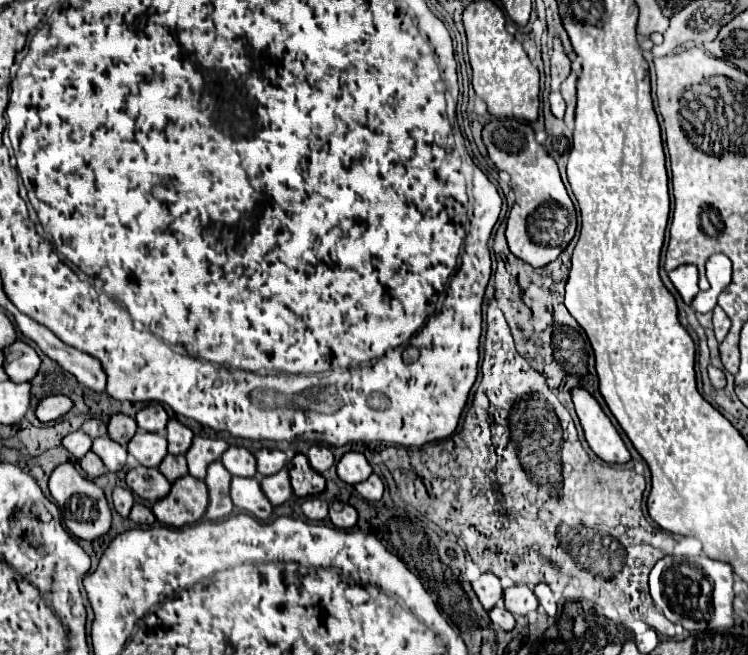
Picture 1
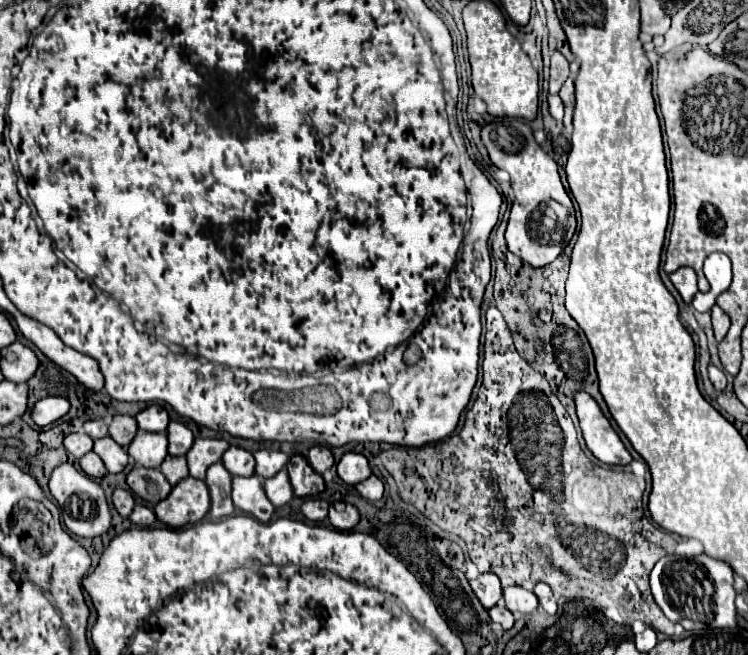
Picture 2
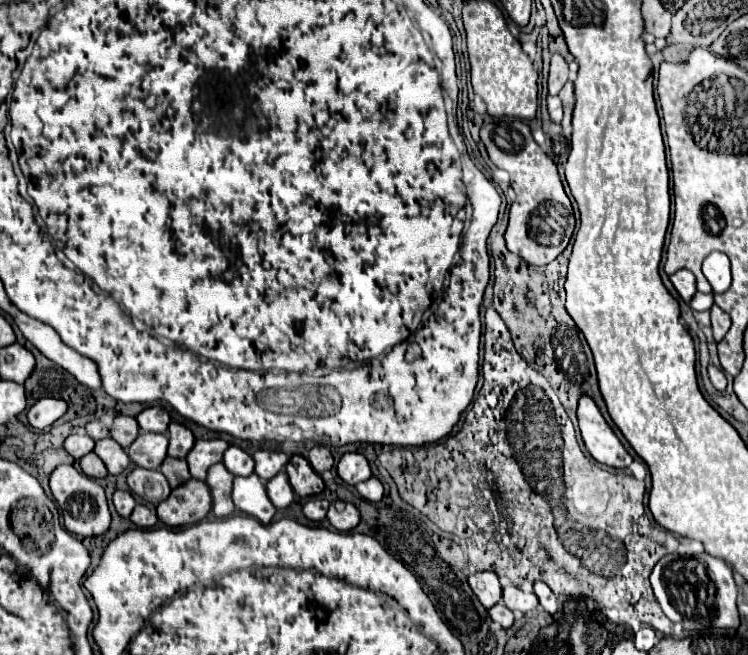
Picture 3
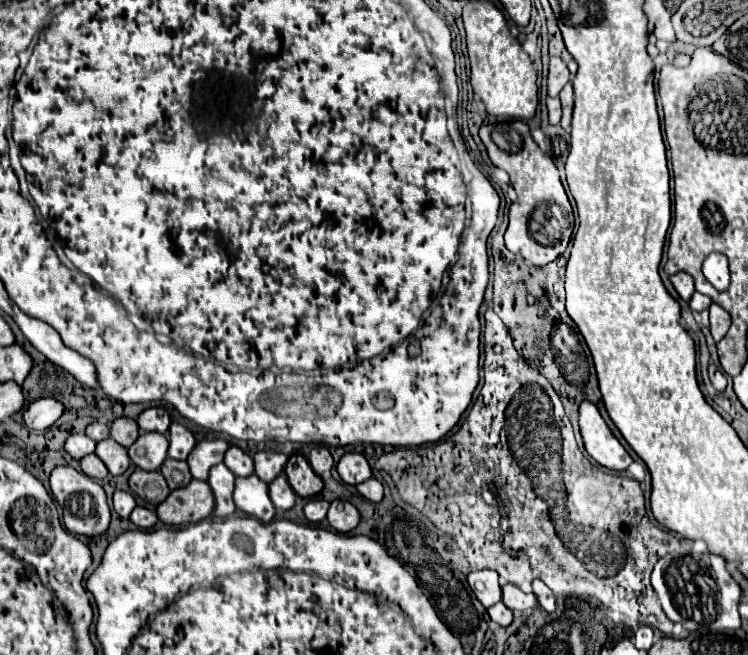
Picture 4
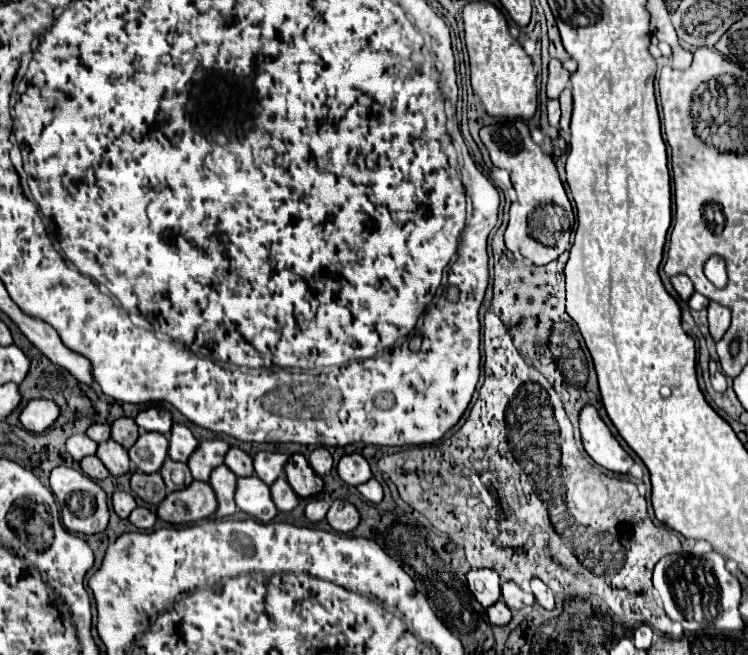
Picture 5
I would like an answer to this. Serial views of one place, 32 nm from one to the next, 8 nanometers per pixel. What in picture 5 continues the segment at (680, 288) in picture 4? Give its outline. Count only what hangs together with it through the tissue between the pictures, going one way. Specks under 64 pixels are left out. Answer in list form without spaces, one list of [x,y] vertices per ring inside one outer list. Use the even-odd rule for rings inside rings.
[[[676,274],[674,278],[670,278],[670,282],[672,282],[674,290],[678,292],[678,296],[682,300],[690,300],[690,296],[694,294],[694,286],[692,286],[692,280],[690,278],[686,278],[684,274]]]

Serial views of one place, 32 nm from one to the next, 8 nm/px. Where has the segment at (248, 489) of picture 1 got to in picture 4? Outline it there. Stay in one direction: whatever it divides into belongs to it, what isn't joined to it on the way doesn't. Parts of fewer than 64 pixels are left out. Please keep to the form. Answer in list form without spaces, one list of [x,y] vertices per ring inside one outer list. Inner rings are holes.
[[[256,474],[236,477],[233,500],[238,510],[258,518],[260,522],[270,522],[276,514],[276,508],[268,496],[268,484],[258,480]]]

